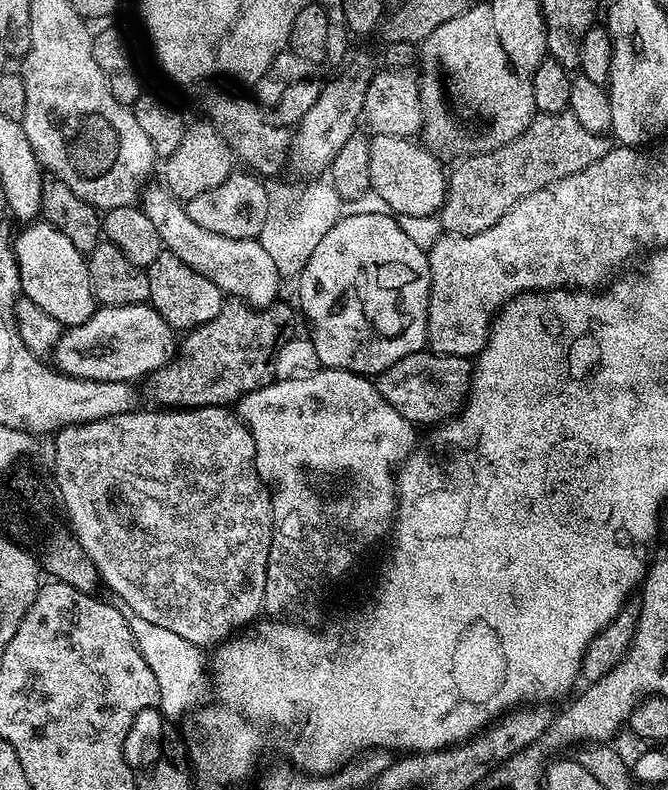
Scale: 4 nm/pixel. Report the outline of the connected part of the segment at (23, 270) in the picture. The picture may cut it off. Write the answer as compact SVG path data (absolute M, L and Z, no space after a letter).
M32 222L14 236L16 249L16 261L18 262L18 274L20 275L20 290L23 299L34 302L34 306L44 310L50 318L54 318L65 329L77 328L85 324L97 310L97 302L94 298L94 290L90 286L90 274L88 262L83 253L74 250L74 246L67 241L66 236L54 230L49 224Z

